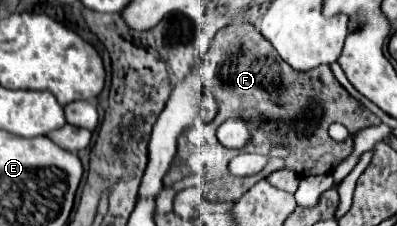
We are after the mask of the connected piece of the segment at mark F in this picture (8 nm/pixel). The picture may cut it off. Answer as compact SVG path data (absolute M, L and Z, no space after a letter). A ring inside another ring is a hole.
M244 20L224 26L214 36L206 60L208 72L204 74L204 86L214 92L220 112L212 122L196 124L192 130L210 136L210 156L204 162L204 182L200 186L210 202L236 202L258 180L280 168L294 170L298 176L328 174L352 152L352 134L356 134L360 128L380 124L376 114L372 114L364 104L360 104L342 88L330 66L318 66L310 72L296 72L278 56L274 46L262 38L260 30L252 22ZM232 116L242 116L250 124L252 140L244 150L228 150L214 138L216 128ZM332 122L340 122L348 128L350 136L344 142L336 142L328 136L328 126ZM272 144L288 146L290 156L268 158L268 164L262 168L262 172L254 176L242 178L228 172L228 164L234 158L234 152L262 152L268 156Z

